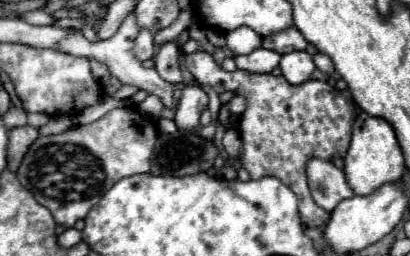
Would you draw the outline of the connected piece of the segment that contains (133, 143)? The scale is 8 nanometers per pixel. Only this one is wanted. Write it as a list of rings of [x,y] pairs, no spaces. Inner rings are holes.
[[[118,108],[108,112],[104,118],[86,124],[86,126],[76,126],[70,128],[62,134],[56,136],[40,136],[26,152],[16,176],[22,182],[24,188],[28,188],[36,202],[46,206],[54,220],[58,224],[64,224],[66,228],[72,228],[76,224],[76,220],[82,220],[88,210],[92,206],[98,204],[98,200],[104,196],[106,192],[106,178],[108,178],[108,188],[118,182],[124,176],[132,176],[132,174],[144,174],[150,172],[150,156],[156,144],[156,128],[152,126],[150,120],[146,120],[142,114],[138,114],[138,110],[132,108]]]

